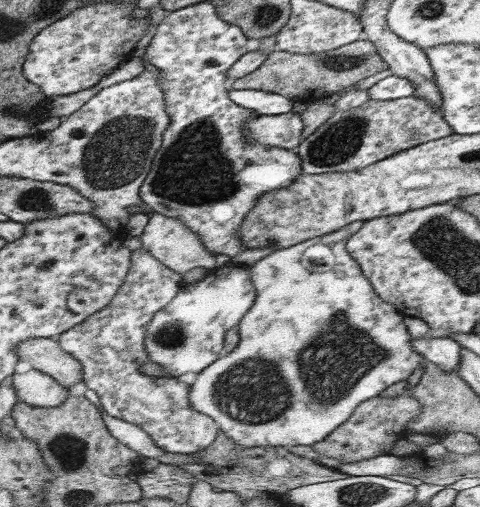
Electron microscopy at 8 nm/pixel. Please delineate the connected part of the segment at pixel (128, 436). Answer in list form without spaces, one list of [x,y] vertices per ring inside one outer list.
[[[101,409],[100,412],[109,434],[119,440],[120,444],[128,446],[134,452],[139,452],[142,458],[157,459],[167,453],[156,446],[151,436],[145,430],[141,430],[140,426],[131,424],[131,422],[125,422],[125,420],[119,420],[119,418],[113,418],[104,409]]]

